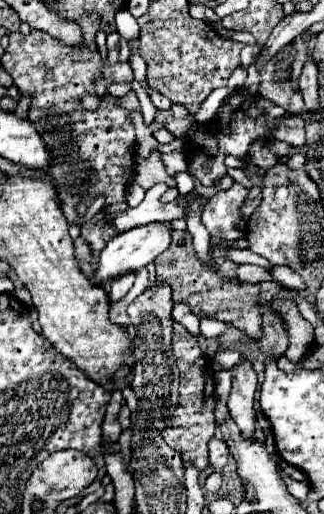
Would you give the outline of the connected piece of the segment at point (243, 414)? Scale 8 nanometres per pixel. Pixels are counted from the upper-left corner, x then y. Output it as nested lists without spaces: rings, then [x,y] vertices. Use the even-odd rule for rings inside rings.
[[[242,357],[234,367],[232,367],[232,391],[228,397],[228,409],[230,415],[234,417],[236,425],[242,429],[246,437],[254,435],[254,395],[258,387],[258,377],[252,367],[252,363]]]

